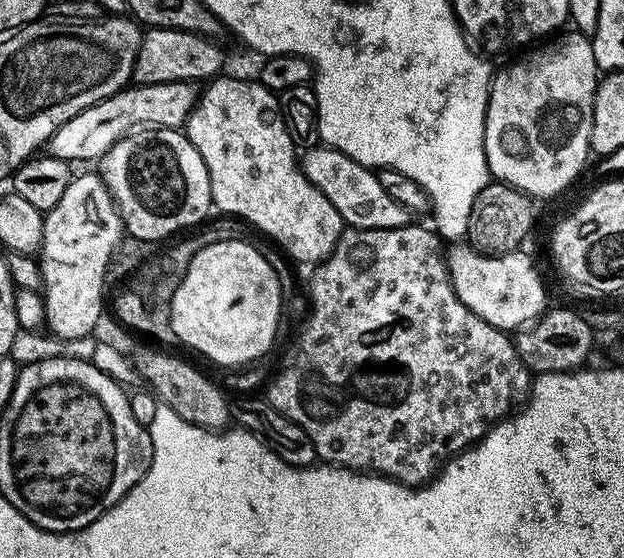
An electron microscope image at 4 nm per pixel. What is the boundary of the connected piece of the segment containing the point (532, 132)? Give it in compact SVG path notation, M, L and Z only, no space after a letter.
M578 31L567 32L560 32L554 39L535 47L540 49L527 51L532 53L524 52L520 61L505 66L500 73L498 70L491 78L483 132L488 174L496 182L520 189L532 199L555 197L562 189L569 188L589 158L595 122L595 88L599 86L601 71L593 59L590 36Z

